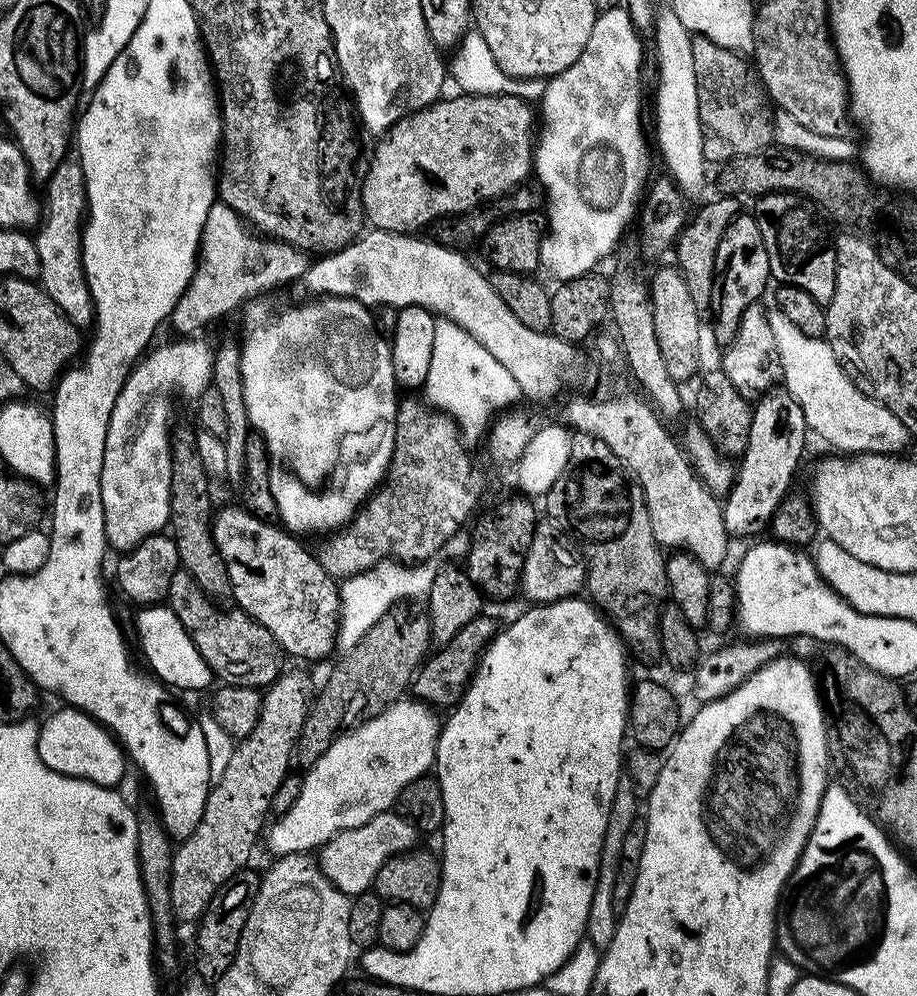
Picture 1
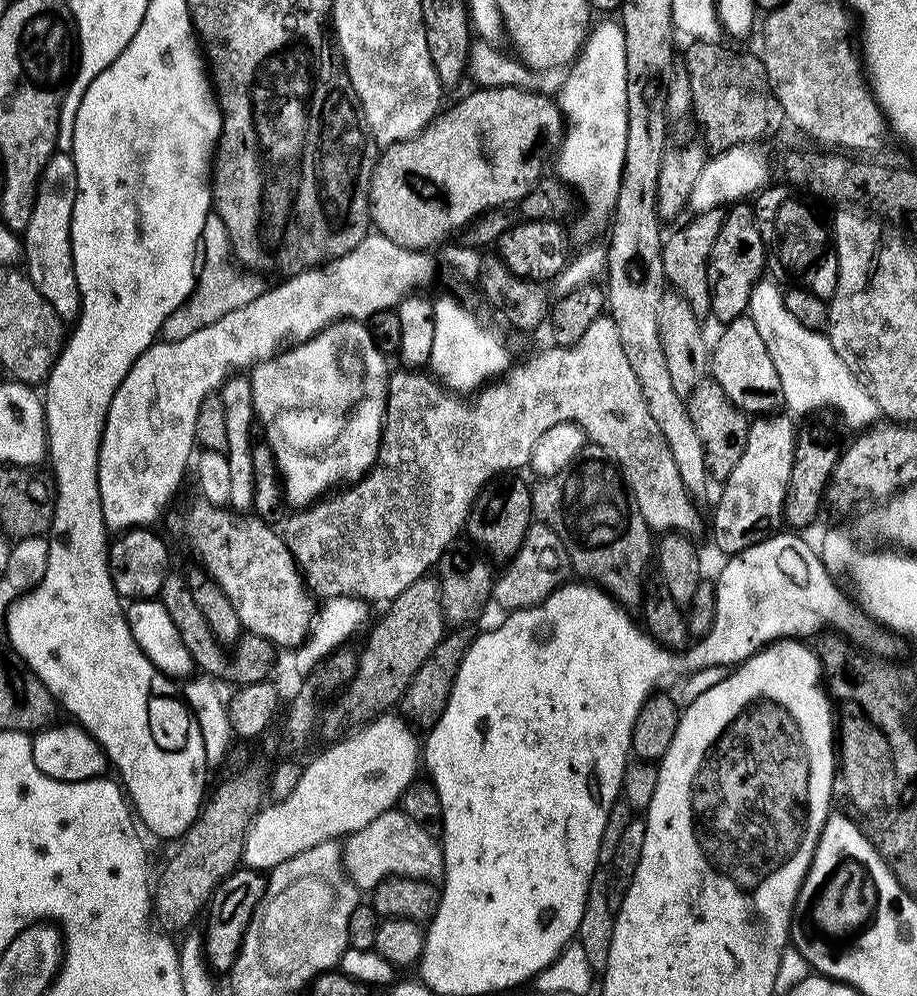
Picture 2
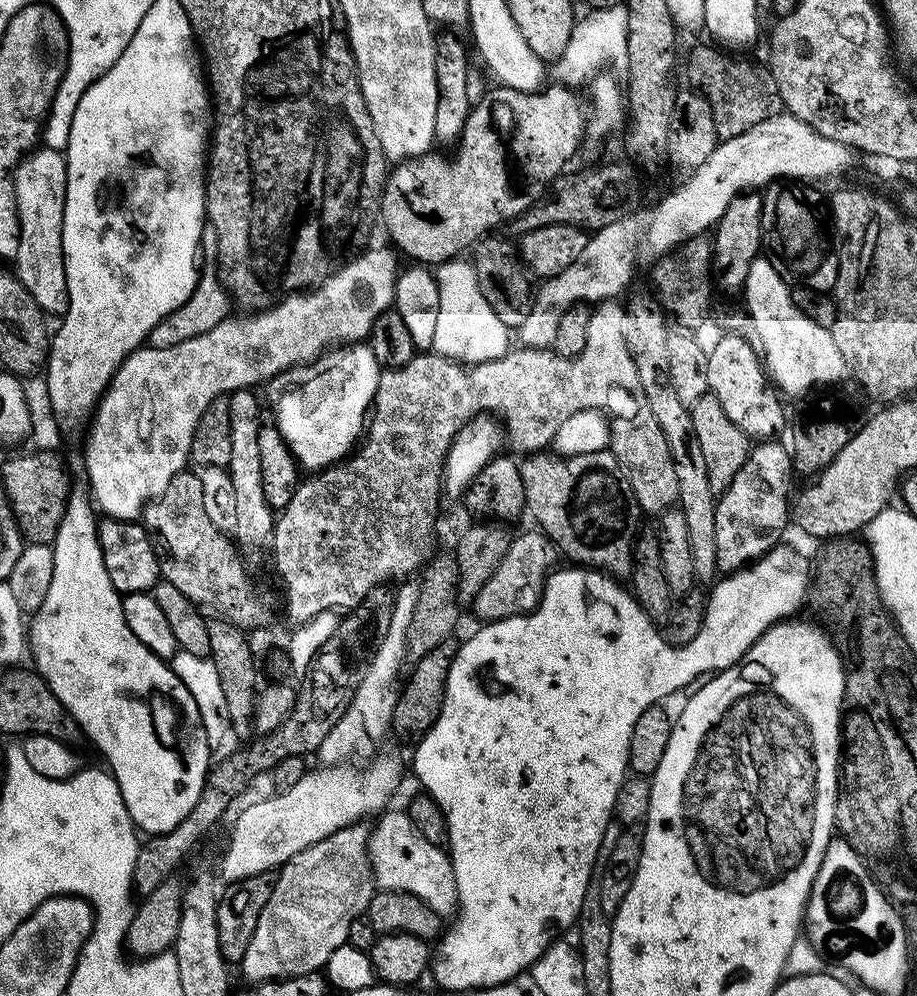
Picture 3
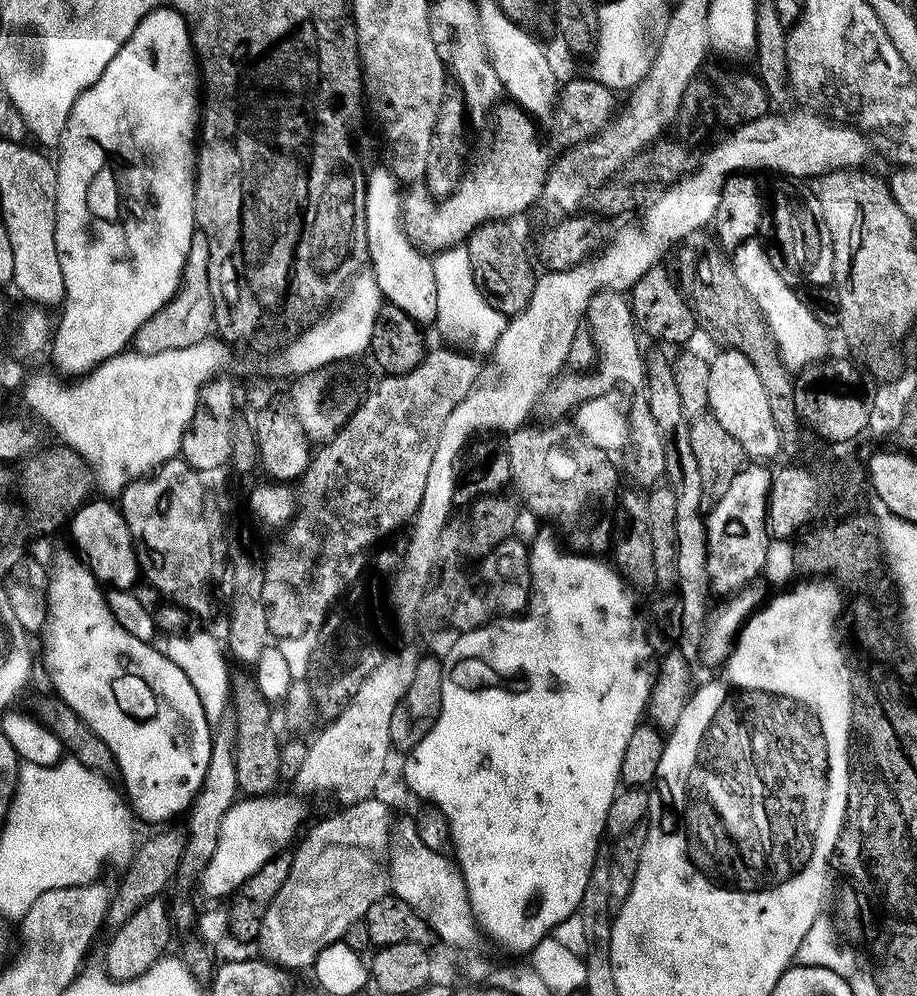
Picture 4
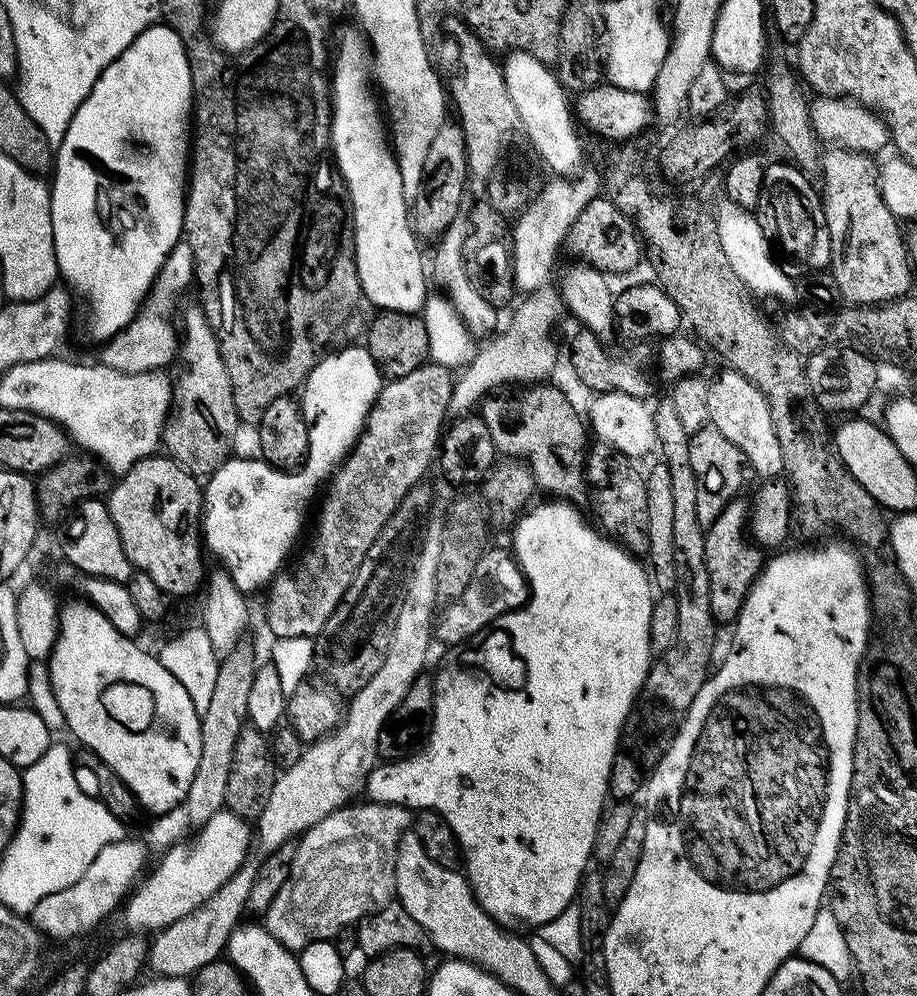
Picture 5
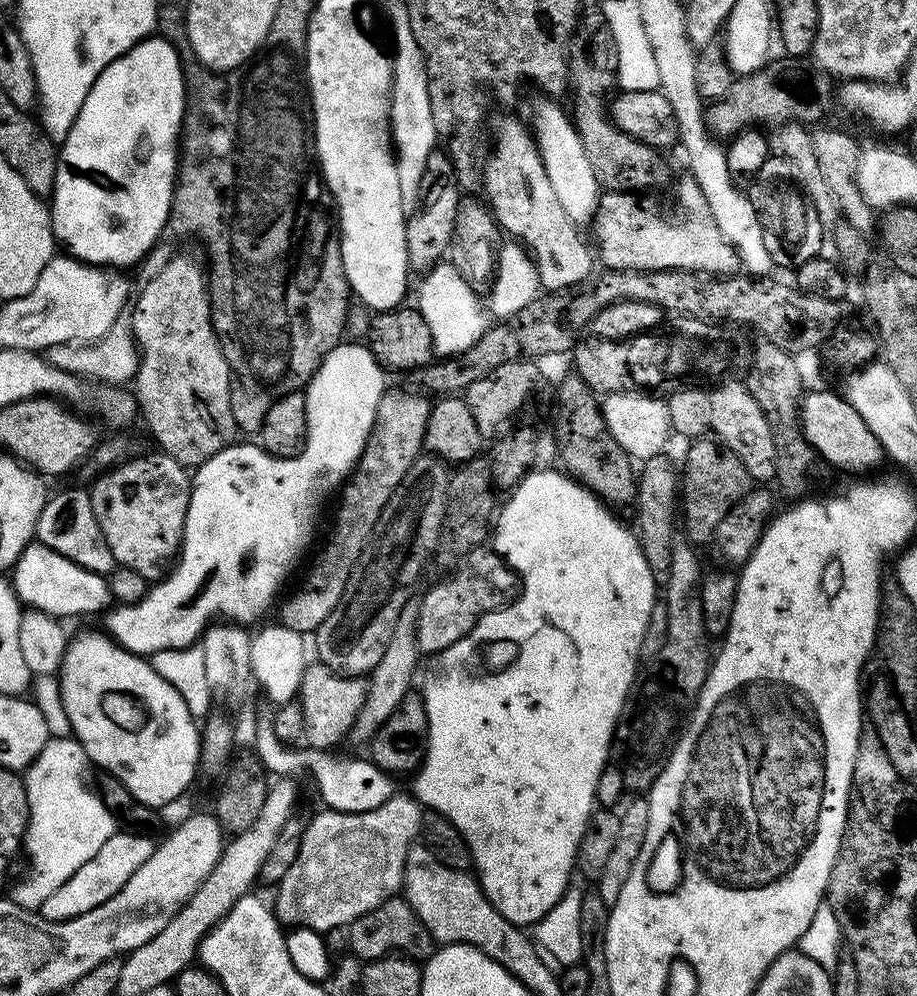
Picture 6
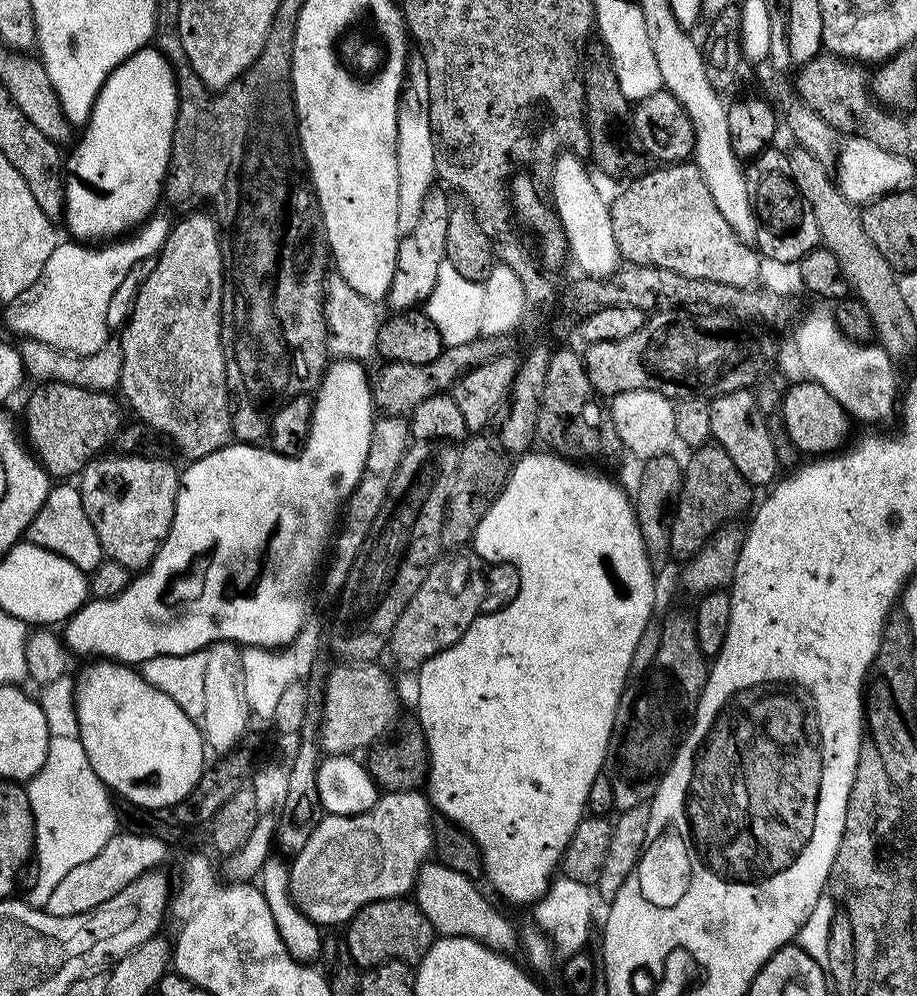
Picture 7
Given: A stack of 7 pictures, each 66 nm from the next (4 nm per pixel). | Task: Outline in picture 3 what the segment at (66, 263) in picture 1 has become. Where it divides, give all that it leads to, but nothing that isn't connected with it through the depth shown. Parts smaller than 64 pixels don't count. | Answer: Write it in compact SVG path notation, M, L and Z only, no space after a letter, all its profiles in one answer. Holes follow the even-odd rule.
M37 147L16 167L16 213L20 219L20 241L14 275L49 317L63 317L68 309L66 266L62 254L62 218L66 206L68 158L53 148Z

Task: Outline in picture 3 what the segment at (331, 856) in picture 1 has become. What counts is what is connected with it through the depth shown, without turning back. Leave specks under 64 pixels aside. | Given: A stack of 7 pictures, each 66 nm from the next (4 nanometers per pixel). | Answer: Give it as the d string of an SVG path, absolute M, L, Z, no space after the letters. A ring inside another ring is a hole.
M385 811L379 817L380 825L374 828L370 836L368 861L372 863L372 879L375 880L377 889L405 892L430 906L434 914L442 918L451 917L457 907L456 879L451 855L441 845L426 842L426 838L422 838L422 833L418 831L418 826L410 822L407 811L392 811Z

